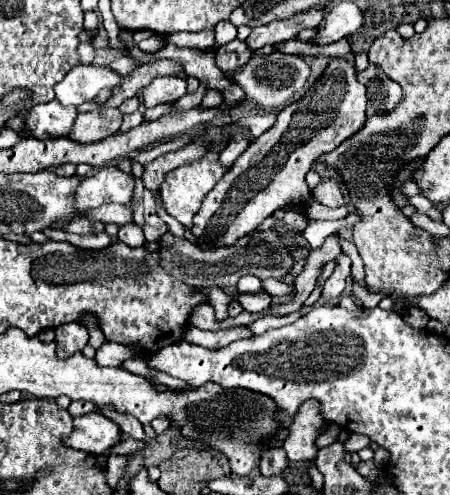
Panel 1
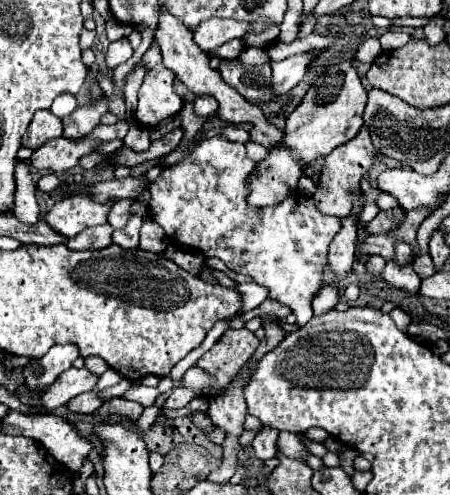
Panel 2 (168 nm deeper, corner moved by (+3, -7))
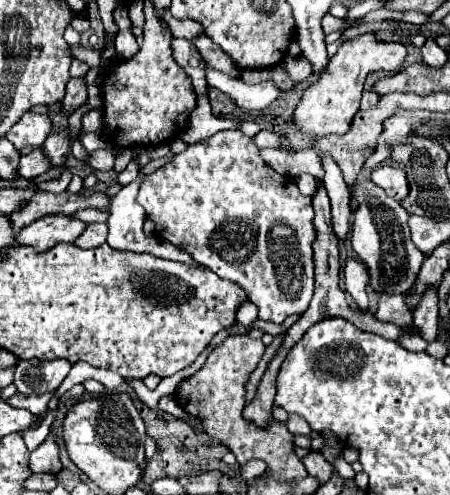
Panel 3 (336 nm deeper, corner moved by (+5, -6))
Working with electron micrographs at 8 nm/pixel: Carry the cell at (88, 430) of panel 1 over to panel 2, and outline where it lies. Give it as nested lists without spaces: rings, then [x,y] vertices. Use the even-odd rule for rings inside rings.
[[[9,409],[7,415],[1,419],[1,425],[3,425],[5,435],[25,435],[25,437],[31,437],[31,439],[39,441],[61,465],[65,465],[71,471],[79,471],[81,465],[83,465],[83,459],[91,451],[91,443],[87,439],[79,437],[77,431],[69,425],[67,419],[57,417],[53,413],[49,413],[49,415],[27,415],[27,413]]]

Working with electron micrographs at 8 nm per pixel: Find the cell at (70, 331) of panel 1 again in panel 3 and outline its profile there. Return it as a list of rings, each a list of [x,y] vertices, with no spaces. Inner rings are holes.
[[[19,360],[15,368],[15,386],[23,394],[43,394],[61,386],[71,370],[71,362],[61,360]]]

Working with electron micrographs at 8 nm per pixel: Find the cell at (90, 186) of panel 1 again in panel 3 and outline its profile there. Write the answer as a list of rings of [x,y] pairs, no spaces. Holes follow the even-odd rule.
[[[51,214],[35,220],[17,234],[17,242],[23,246],[33,246],[37,252],[45,252],[59,242],[73,242],[87,222],[77,220],[67,214]]]

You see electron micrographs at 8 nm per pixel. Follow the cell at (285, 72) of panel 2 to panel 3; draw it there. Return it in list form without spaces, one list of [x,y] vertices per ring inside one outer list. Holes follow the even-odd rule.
[[[207,68],[207,84],[229,94],[235,104],[245,110],[265,110],[281,94],[281,88],[273,80],[245,84],[241,78],[229,78],[227,74],[211,68]]]

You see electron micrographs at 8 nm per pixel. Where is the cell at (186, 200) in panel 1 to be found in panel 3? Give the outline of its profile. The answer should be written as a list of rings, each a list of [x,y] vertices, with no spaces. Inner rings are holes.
[[[221,130],[199,144],[187,146],[185,152],[177,154],[169,164],[143,180],[137,202],[145,208],[149,220],[153,220],[159,236],[189,252],[219,278],[237,282],[251,302],[257,304],[261,320],[281,324],[287,316],[303,314],[307,310],[315,290],[313,242],[317,236],[311,198],[299,192],[295,180],[281,176],[267,166],[249,136],[239,130]]]

